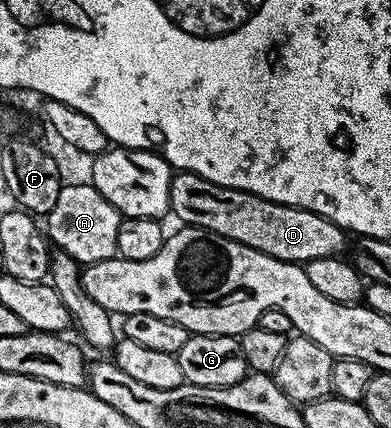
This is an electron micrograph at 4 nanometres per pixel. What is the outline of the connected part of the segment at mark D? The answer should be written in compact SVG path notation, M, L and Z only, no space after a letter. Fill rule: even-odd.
M178 171L174 175L169 212L177 215L182 225L231 238L243 246L251 246L251 250L286 260L289 264L304 266L315 258L341 256L347 248L346 229L311 210L271 202L231 186L219 186L193 172Z

